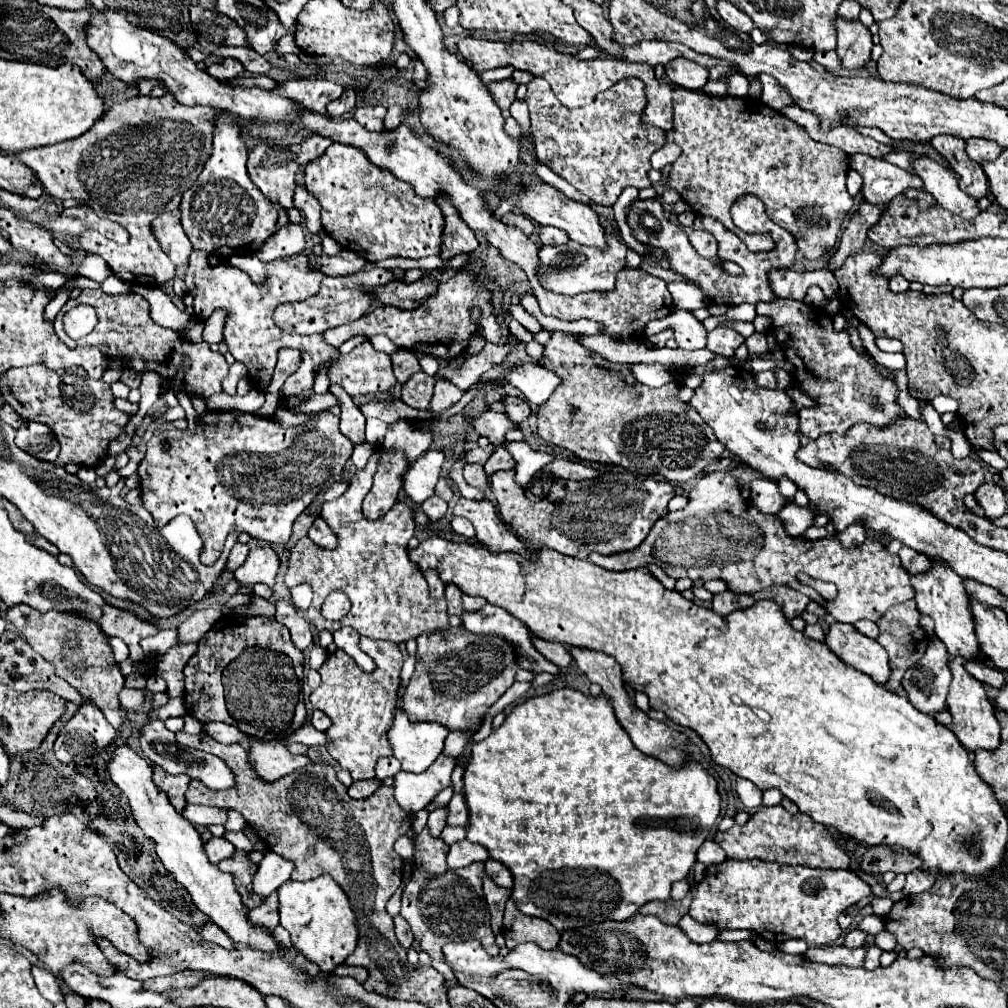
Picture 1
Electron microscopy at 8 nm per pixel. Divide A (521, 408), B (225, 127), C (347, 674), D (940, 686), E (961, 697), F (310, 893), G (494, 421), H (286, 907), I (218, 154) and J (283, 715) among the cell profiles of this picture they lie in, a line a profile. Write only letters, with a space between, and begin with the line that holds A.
A
B I
C
D
E
F H
G
J

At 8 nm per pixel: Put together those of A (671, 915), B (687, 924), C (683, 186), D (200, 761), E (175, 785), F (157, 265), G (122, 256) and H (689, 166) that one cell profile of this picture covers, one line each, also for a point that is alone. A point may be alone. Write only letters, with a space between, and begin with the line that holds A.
A
B
C H
D
E
F G

